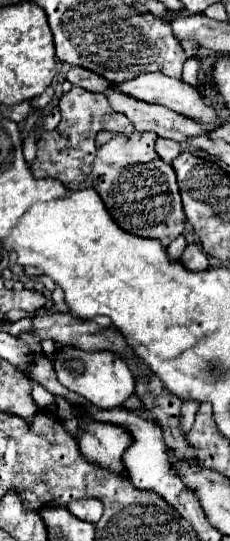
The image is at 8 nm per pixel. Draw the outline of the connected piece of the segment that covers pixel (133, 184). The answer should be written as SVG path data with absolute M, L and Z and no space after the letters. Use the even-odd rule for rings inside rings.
M72 86L70 92L62 94L62 98L60 98L62 120L56 126L56 130L42 132L40 140L36 142L38 154L36 154L36 160L32 164L32 174L34 174L34 178L54 178L54 180L62 182L68 190L94 188L100 194L112 220L124 232L130 232L130 234L140 236L140 238L156 238L156 240L160 240L162 248L168 248L168 244L174 238L178 238L186 228L186 216L184 216L182 202L180 202L176 174L174 174L172 166L164 164L154 150L158 136L152 132L138 132L132 126L132 122L124 114L114 112L106 100L108 98L104 94L88 92L80 86ZM102 130L114 132L114 138L98 148L94 144L94 140L96 140L96 134Z

